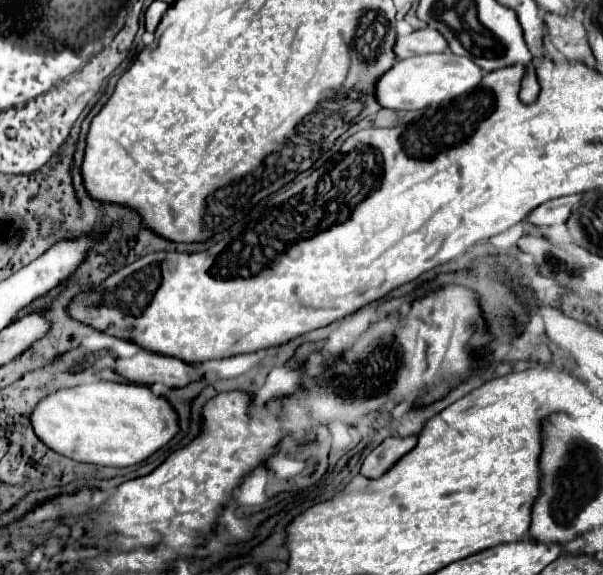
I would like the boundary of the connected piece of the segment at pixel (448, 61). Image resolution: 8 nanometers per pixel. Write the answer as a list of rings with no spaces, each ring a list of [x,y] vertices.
[[[426,54],[396,62],[380,80],[376,80],[376,100],[388,110],[422,110],[476,88],[484,72],[466,56],[456,54]]]

